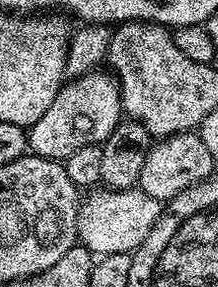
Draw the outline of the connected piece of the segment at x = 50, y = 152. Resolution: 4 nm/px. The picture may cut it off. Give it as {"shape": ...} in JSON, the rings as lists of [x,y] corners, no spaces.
{"shape":[[[96,69],[68,78],[57,97],[53,97],[53,105],[45,109],[45,117],[41,117],[30,127],[30,150],[46,159],[66,161],[71,154],[85,145],[102,145],[121,122],[122,115],[123,102],[114,74]]]}

